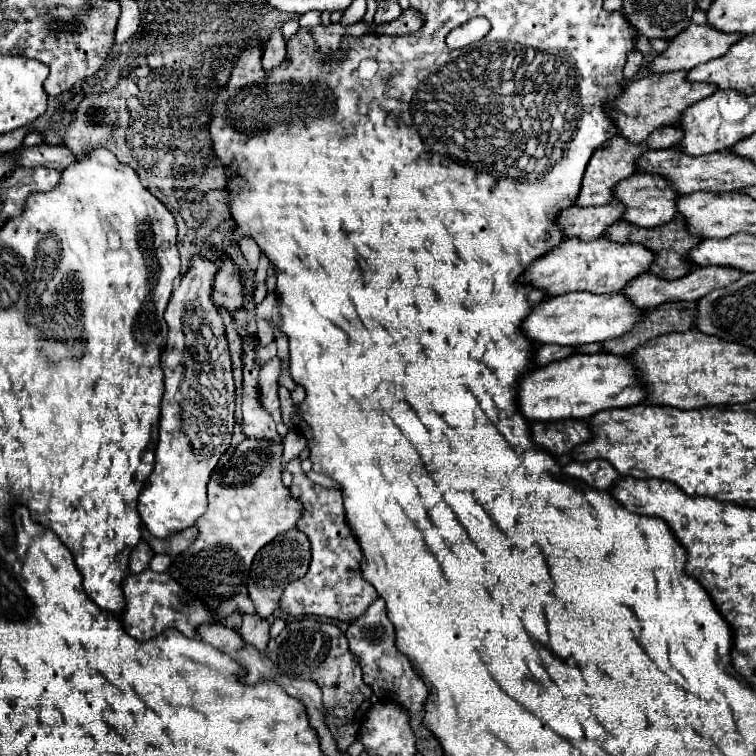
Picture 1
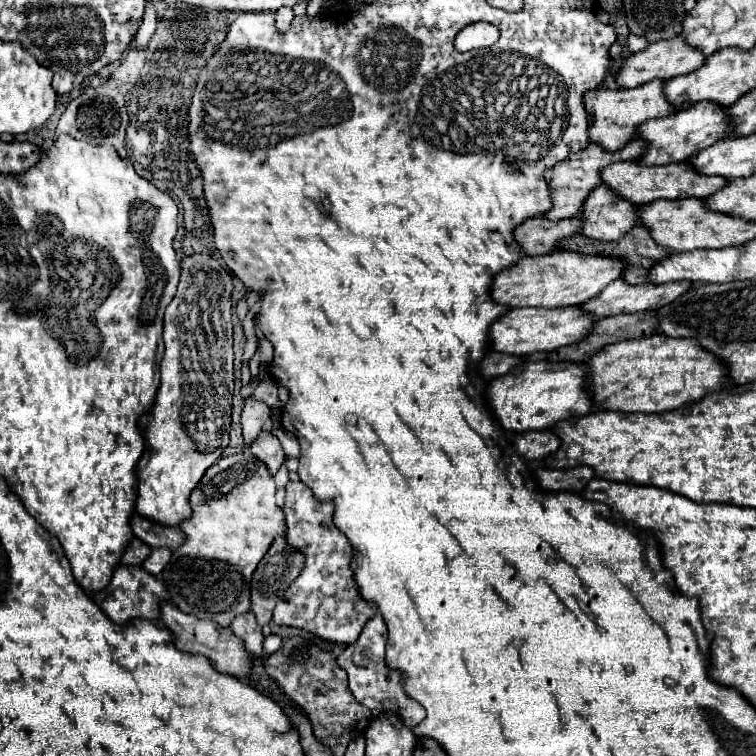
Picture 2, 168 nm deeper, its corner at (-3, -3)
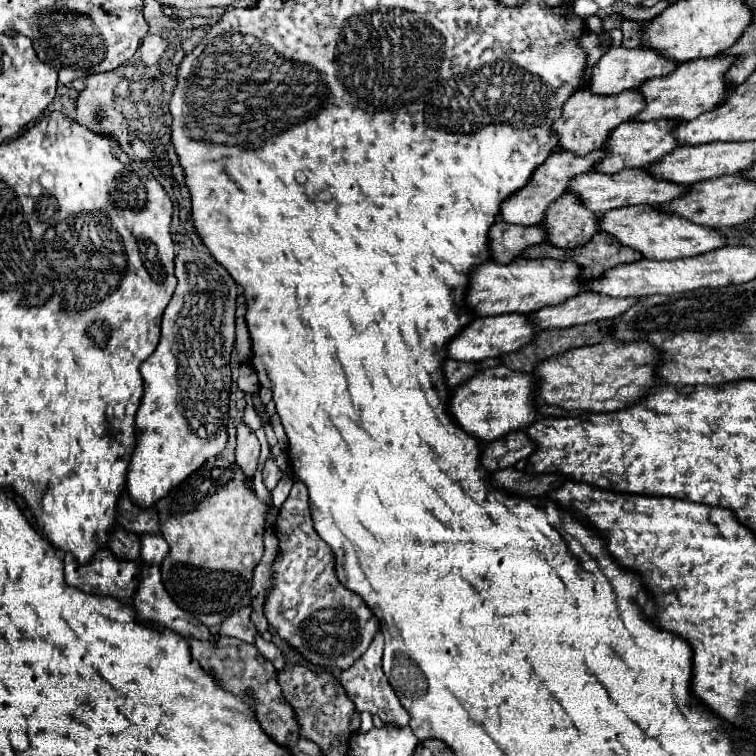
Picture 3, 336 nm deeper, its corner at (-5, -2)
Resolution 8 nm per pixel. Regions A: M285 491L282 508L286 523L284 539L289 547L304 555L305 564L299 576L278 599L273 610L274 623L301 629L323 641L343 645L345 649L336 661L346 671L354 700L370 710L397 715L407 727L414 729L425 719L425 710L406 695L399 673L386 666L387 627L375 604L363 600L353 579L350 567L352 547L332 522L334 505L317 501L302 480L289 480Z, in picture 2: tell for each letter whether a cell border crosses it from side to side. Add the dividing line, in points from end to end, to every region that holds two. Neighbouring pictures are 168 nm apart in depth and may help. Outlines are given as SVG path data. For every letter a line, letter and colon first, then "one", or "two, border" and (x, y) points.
A: two, border (378, 612), (362, 627), (356, 639), (344, 646)

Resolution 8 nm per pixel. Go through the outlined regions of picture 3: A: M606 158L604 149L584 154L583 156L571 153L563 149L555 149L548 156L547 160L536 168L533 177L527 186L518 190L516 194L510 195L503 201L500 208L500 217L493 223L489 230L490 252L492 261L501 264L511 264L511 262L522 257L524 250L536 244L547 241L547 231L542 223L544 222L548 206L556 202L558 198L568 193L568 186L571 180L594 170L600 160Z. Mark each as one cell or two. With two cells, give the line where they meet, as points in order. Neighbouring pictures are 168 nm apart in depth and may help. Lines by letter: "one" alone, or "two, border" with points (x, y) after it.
A: two, border (499, 218), (510, 223), (522, 225), (538, 223), (541, 225)

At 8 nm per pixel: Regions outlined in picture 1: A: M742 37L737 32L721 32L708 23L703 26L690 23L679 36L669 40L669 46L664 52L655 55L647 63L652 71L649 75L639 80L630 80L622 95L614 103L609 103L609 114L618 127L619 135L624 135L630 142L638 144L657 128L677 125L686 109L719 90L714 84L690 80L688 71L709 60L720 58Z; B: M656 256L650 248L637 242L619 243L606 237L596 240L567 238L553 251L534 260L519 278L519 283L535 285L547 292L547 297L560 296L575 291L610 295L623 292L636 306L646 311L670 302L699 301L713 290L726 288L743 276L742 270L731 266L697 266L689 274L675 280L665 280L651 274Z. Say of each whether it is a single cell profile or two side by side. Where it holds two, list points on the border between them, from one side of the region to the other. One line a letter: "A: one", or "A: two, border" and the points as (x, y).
A: two, border (687, 71), (679, 69), (652, 72)
B: two, border (650, 272), (639, 275), (624, 291)

